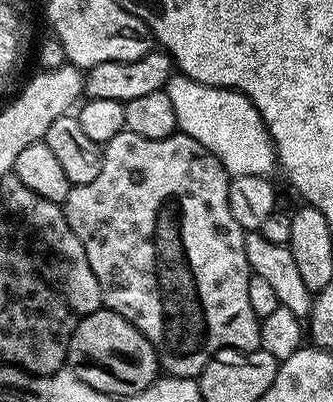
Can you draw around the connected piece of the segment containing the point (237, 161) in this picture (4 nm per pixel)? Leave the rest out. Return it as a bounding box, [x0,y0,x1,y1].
[165,75,277,178]

